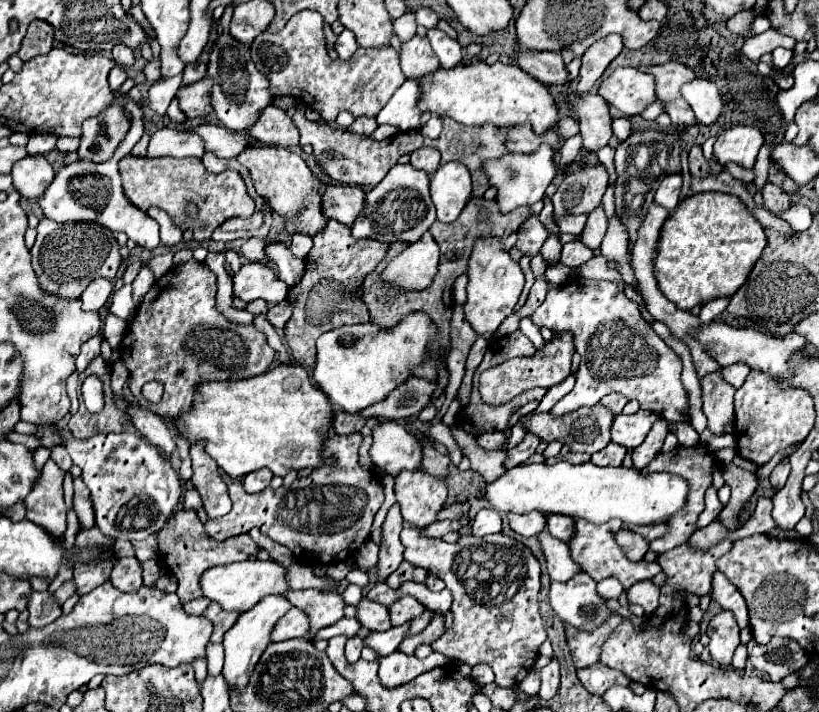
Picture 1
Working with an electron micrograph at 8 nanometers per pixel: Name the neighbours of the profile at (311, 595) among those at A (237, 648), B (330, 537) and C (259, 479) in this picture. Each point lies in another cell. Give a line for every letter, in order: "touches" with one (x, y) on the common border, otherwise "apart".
A: touches (287, 599)
B: apart
C: apart

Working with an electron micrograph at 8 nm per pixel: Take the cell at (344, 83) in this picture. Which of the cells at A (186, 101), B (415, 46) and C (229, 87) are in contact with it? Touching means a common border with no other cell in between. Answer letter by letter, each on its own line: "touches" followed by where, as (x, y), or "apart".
A: apart
B: touches (401, 67)
C: touches (260, 72)

